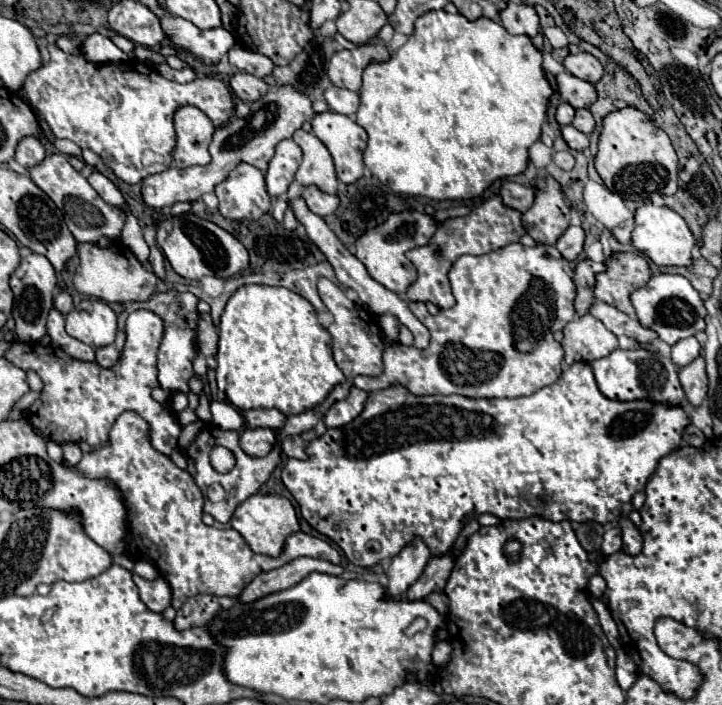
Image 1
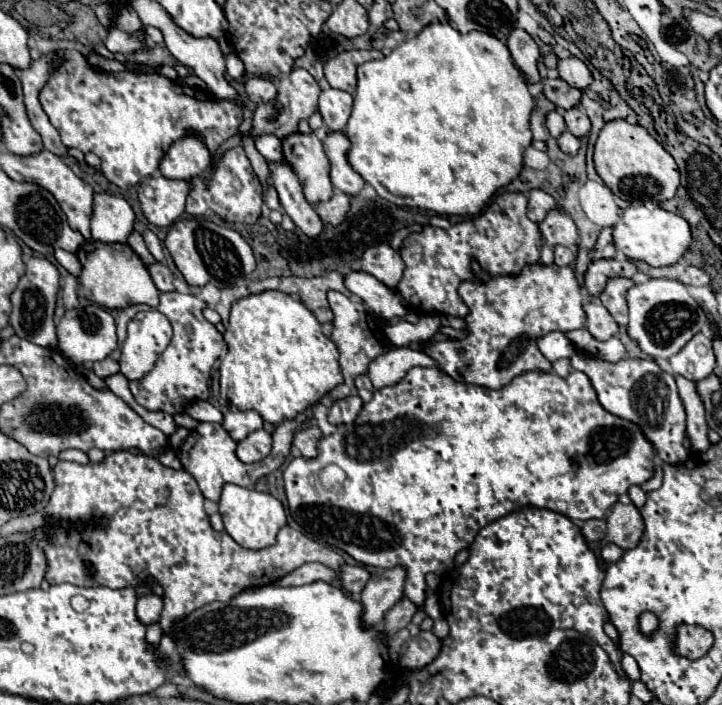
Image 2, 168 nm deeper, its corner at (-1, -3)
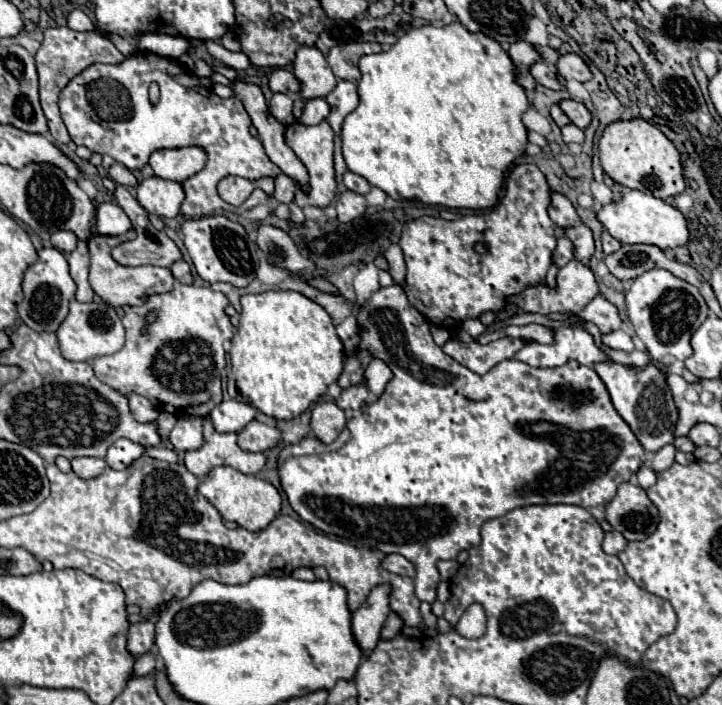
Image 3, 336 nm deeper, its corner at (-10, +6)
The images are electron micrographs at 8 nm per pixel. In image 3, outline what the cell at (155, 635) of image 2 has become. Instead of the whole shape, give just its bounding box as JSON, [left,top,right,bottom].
[134,652,154,676]

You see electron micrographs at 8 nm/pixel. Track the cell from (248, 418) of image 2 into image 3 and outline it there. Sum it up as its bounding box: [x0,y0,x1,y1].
[208,400,258,432]

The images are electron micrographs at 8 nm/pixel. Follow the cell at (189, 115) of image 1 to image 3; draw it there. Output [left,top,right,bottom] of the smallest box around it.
[150,146,208,182]

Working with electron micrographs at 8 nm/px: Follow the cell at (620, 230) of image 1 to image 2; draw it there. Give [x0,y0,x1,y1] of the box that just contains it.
[591,227,617,259]

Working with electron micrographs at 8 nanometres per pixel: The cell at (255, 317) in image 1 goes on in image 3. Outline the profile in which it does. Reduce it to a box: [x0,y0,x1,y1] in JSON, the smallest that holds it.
[229,290,344,420]

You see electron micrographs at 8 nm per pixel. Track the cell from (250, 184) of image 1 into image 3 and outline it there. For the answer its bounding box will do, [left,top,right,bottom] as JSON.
[60,52,280,216]

